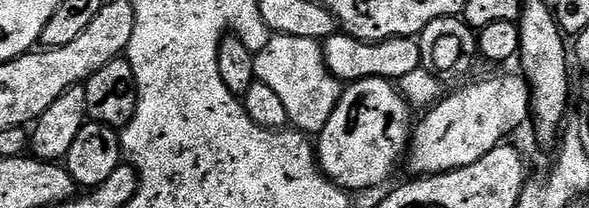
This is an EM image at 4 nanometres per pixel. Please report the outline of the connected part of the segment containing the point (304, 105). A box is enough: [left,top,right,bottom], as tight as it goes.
[254,34,342,137]

